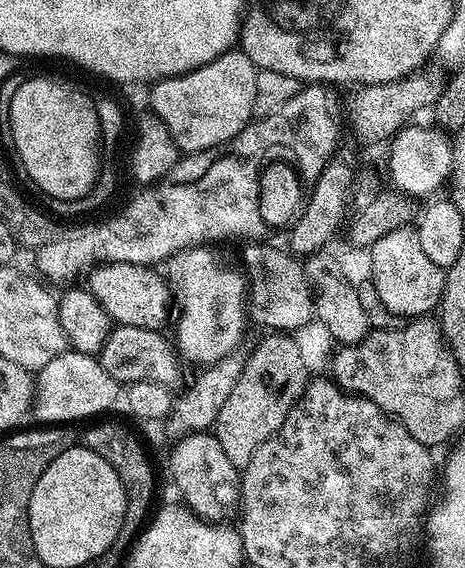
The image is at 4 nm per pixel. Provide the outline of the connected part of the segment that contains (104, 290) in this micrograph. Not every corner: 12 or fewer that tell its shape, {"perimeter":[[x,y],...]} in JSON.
{"perimeter":[[100,263],[88,290],[115,324],[161,328],[172,307],[153,266]]}

